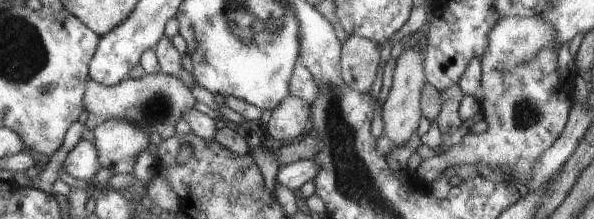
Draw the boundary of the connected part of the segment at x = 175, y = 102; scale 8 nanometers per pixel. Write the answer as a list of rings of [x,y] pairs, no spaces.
[[[147,73],[140,79],[125,78],[112,87],[91,80],[85,104],[88,112],[93,112],[99,119],[126,118],[146,128],[154,139],[171,138],[175,125],[182,119],[182,112],[195,104],[195,97],[179,76],[167,73]]]

